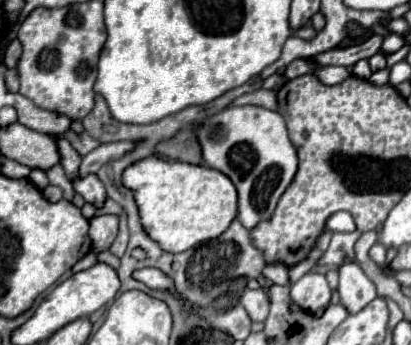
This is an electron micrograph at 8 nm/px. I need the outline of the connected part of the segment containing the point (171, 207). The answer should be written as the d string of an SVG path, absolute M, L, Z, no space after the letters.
M147 157L143 161L129 165L123 171L123 185L129 187L135 195L141 223L143 223L147 235L169 253L181 253L201 241L219 237L221 233L227 231L231 221L237 217L237 189L233 185L233 181L225 173L203 167L203 165L189 165L189 163L181 163L181 161L169 163L159 157Z

